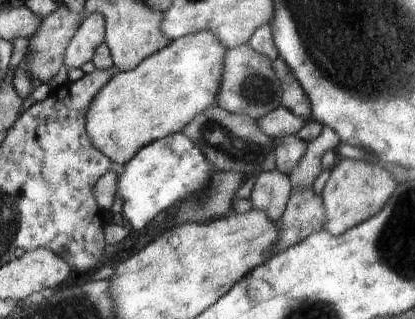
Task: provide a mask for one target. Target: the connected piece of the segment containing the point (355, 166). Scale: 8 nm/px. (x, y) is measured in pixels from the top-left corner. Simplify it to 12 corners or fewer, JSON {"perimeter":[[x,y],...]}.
{"perimeter":[[340,158],[320,195],[332,236],[385,207],[393,175]]}

